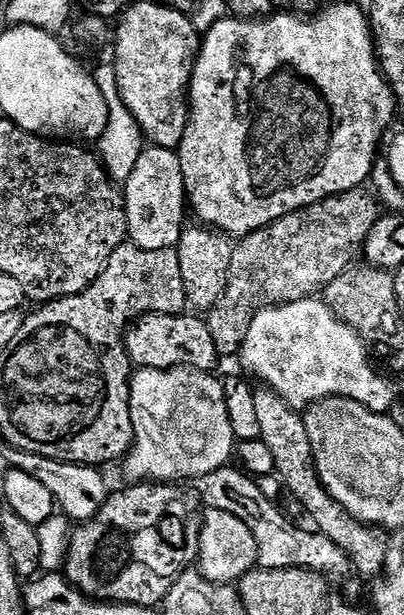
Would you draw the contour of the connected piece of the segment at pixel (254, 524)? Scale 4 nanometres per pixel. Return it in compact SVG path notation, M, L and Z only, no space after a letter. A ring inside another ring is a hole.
M226 465L211 473L201 475L195 481L197 495L211 511L231 513L231 517L239 517L251 529L257 538L257 567L260 570L279 569L280 571L319 571L334 584L341 583L348 575L354 574L353 564L348 557L320 531L308 529L304 531L296 527L272 499L263 497L263 489L259 489L256 478L246 473L240 466Z

